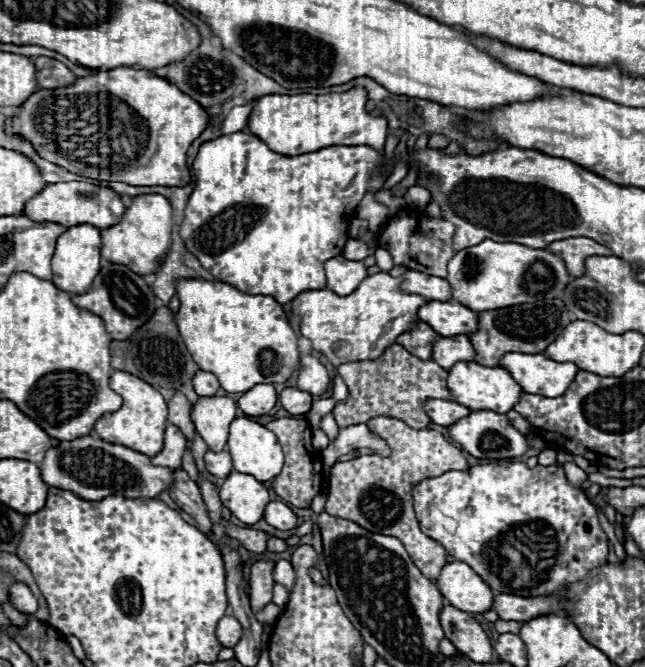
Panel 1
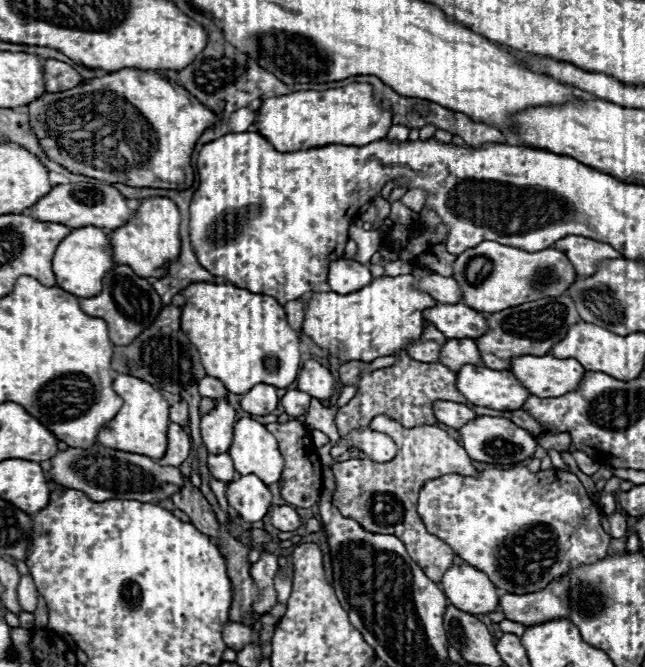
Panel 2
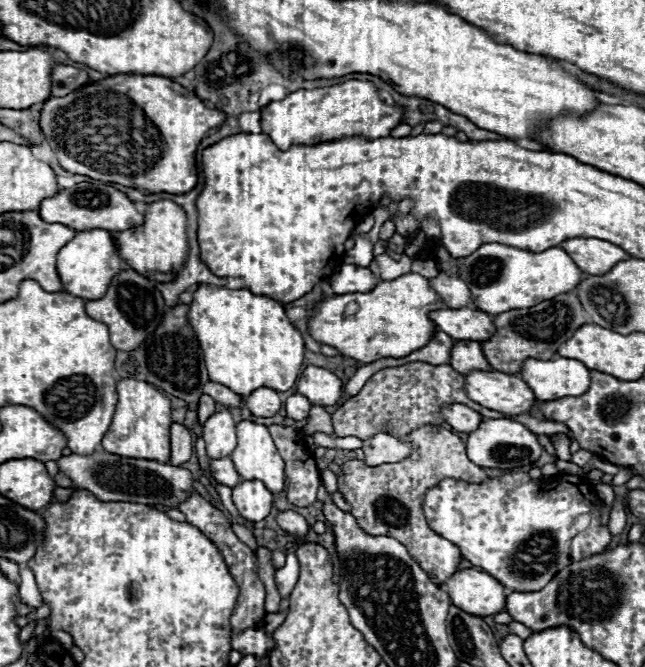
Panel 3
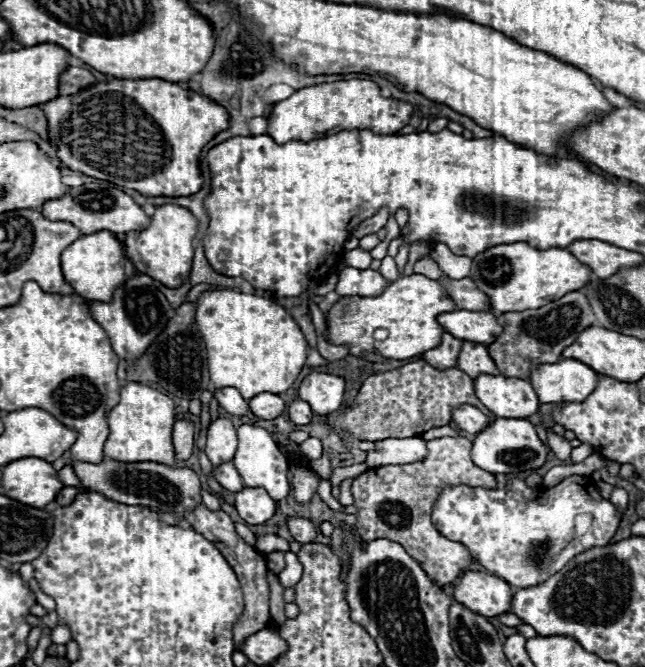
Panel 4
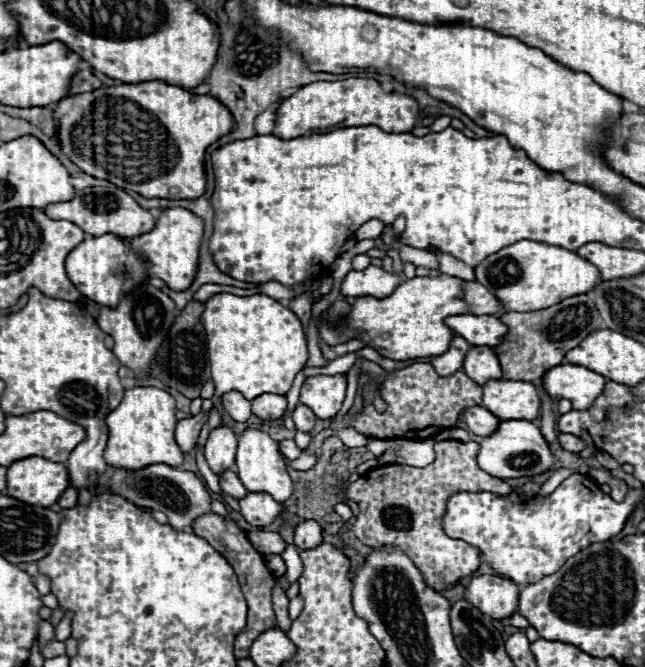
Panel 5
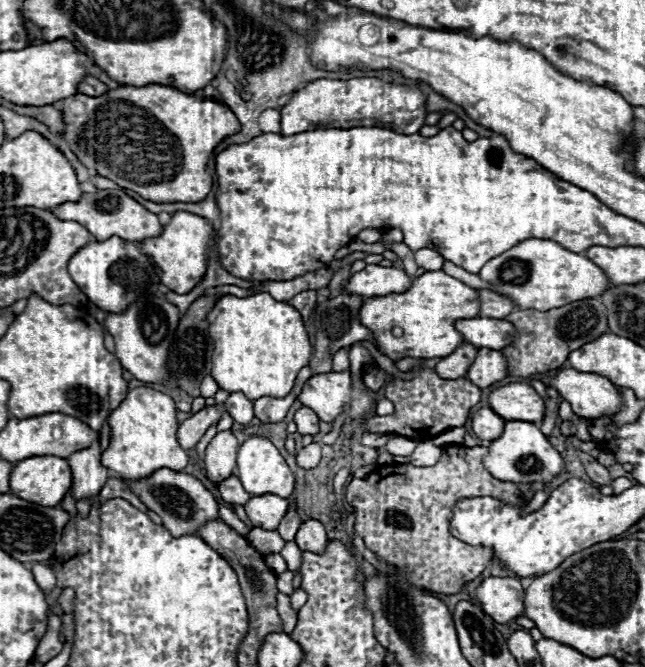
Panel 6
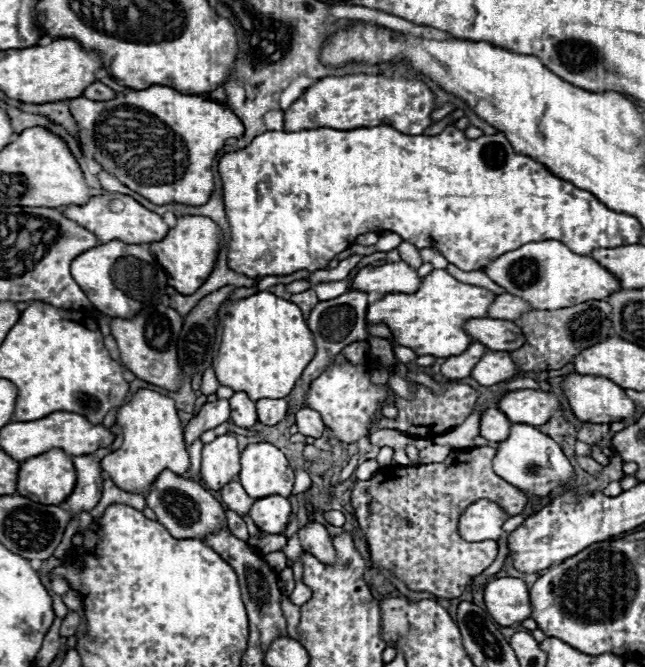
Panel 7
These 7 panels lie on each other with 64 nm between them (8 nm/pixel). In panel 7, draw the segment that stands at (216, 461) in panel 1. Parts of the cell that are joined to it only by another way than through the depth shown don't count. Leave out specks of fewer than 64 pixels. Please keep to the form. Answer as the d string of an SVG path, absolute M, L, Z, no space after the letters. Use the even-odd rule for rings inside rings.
M236 480L228 482L228 484L220 490L220 496L222 496L222 502L226 504L226 508L228 508L228 510L234 510L234 512L240 514L240 516L248 514L248 506L252 506L252 502L254 502L254 498L250 498L250 496L244 492L244 488L240 486L240 482L236 482Z

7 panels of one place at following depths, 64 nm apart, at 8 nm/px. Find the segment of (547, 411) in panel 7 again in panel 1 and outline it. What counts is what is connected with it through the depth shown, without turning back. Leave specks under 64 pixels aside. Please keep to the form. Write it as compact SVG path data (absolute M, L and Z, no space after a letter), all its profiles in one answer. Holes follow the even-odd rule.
M456 362L448 370L448 390L452 400L470 408L470 410L494 410L498 414L506 414L520 398L522 388L514 382L514 378L500 366L480 366L476 362Z

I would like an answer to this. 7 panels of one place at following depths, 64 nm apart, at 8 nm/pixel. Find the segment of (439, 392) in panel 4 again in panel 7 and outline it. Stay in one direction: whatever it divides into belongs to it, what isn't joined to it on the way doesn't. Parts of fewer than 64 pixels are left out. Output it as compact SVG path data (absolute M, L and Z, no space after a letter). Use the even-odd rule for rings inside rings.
M446 382L446 390L442 394L434 394L430 388L426 388L422 384L416 384L414 386L414 396L410 400L404 400L396 394L392 394L392 398L394 398L394 404L398 408L398 416L394 420L378 418L374 422L374 428L378 428L378 430L390 428L390 430L404 432L412 438L428 438L428 436L442 434L450 428L460 426L472 414L472 410L474 410L472 406L478 400L478 392L472 386L462 384L462 382Z

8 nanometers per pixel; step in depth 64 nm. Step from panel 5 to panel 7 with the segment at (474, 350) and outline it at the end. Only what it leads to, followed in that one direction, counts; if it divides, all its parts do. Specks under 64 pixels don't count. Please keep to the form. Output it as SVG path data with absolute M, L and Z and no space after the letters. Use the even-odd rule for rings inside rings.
M486 350L480 362L472 368L472 378L480 386L492 386L498 382L504 382L512 376L516 376L518 370L510 358L508 352L496 352L496 350Z

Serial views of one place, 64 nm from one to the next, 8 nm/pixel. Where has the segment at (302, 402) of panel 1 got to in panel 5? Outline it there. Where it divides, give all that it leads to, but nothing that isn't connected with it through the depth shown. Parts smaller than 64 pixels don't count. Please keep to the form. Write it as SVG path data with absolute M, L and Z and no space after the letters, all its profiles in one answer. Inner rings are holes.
M298 404L298 406L296 406L292 418L294 418L294 422L296 422L296 430L298 430L298 432L310 432L310 430L314 428L314 422L316 422L314 412L312 412L308 406L304 406L304 404Z

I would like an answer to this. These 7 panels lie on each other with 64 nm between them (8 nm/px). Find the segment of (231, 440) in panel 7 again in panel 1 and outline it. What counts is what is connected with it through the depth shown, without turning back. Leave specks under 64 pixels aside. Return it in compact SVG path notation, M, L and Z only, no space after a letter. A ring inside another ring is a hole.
M200 396L190 408L196 432L210 450L224 450L228 442L228 426L236 418L236 402L228 396Z

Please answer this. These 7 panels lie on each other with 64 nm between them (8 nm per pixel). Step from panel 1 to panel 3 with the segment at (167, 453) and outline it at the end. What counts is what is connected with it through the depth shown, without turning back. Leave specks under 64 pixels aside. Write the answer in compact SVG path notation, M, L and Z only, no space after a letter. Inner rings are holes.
M172 424L170 426L170 460L168 464L172 466L180 466L184 464L190 456L192 456L192 434L186 426L182 424Z

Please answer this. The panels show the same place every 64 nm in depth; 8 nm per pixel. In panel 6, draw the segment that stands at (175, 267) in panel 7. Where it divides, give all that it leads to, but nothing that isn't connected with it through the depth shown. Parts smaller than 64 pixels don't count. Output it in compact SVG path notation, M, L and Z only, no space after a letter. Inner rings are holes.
M174 212L170 222L164 224L162 232L152 238L144 238L138 242L140 250L152 258L156 264L156 272L160 280L178 294L184 294L184 290L192 290L196 282L200 282L200 274L204 274L204 254L210 240L210 224L202 216L196 216L192 212Z

